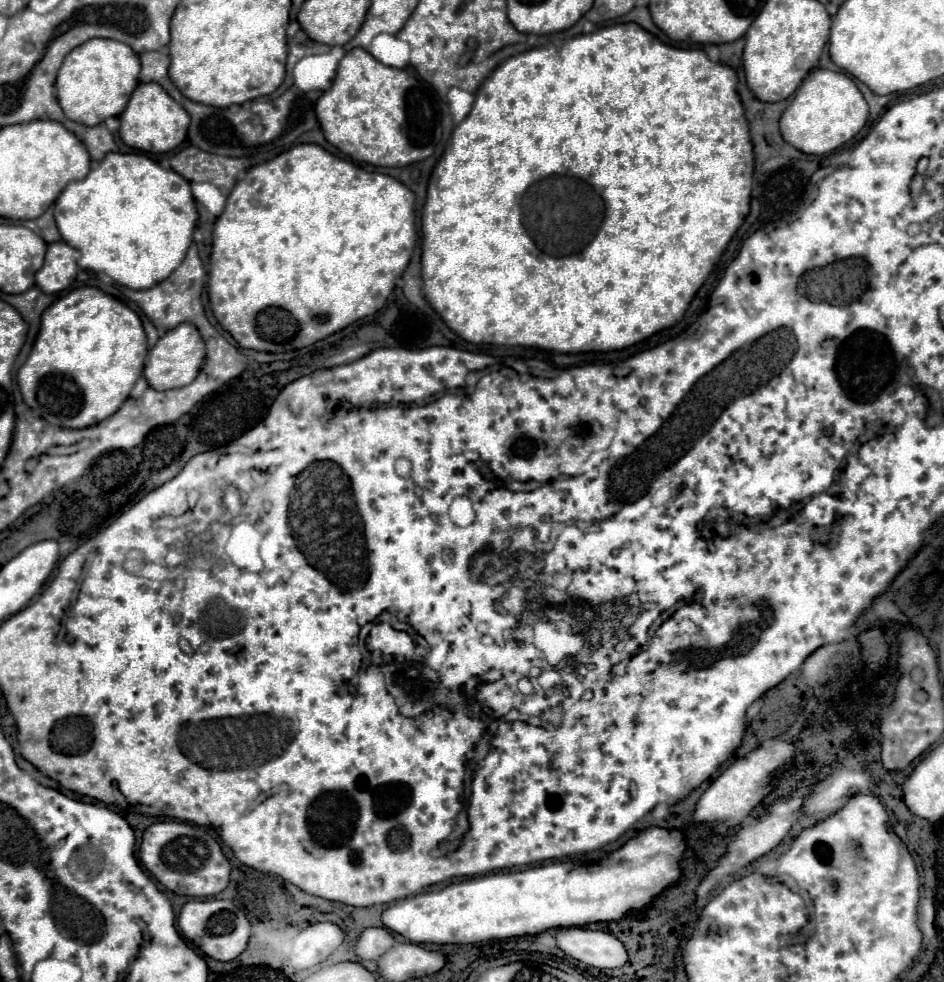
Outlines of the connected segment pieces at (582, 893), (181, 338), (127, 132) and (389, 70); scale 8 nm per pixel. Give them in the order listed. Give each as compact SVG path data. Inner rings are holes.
M648 828L640 832L636 838L628 840L620 850L608 854L596 864L578 866L574 862L550 862L526 870L494 872L464 882L448 884L438 892L426 892L398 900L382 912L382 924L390 932L404 936L412 944L478 944L486 940L538 934L550 928L570 928L584 926L590 922L620 920L628 912L638 912L646 908L652 902L652 898L656 898L664 888L672 886L680 878L682 856L684 836L678 830L668 832L664 828Z
M180 324L180 326L172 328L172 330L168 330L156 342L156 346L148 352L148 358L146 358L146 364L144 364L144 378L156 390L182 388L182 386L190 384L198 376L204 354L206 354L204 340L200 338L198 328L194 324Z
M156 82L140 84L136 92L132 92L126 110L120 114L120 138L126 146L136 148L148 154L164 154L178 148L186 140L186 132L190 126L190 116L186 110L172 100L164 88Z
M364 48L344 54L330 90L316 102L324 138L340 152L384 168L408 166L432 156L440 142L440 110L432 88L406 70L380 64Z

